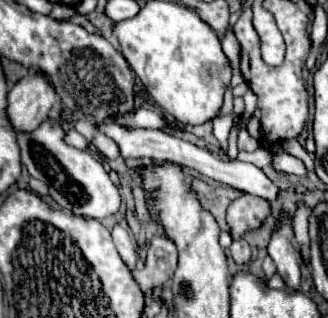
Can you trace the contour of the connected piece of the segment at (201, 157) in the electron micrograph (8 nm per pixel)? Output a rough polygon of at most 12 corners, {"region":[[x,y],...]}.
{"region":[[103,124],[125,160],[175,162],[241,192],[277,198],[265,172],[159,130]]}

